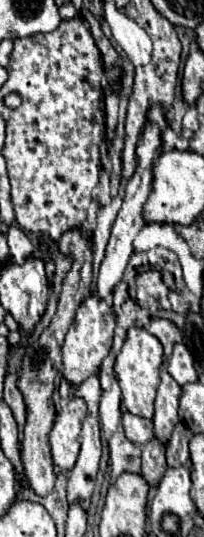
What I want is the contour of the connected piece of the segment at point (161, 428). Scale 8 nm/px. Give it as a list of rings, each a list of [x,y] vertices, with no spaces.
[[[161,366],[161,384],[157,388],[157,396],[155,396],[155,416],[153,416],[153,432],[155,438],[163,444],[169,442],[169,436],[175,428],[175,424],[179,422],[177,416],[177,400],[181,394],[181,386],[169,376],[167,366]]]

